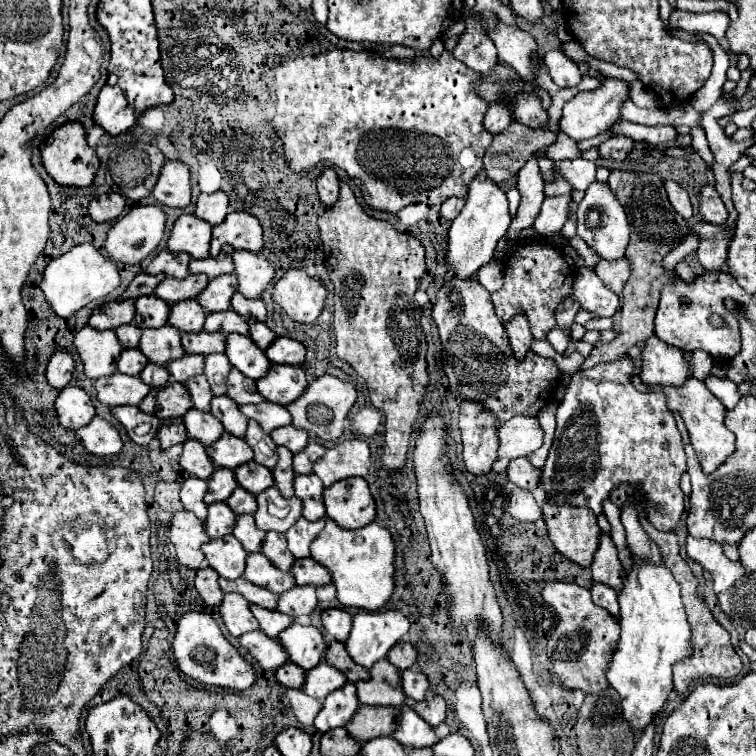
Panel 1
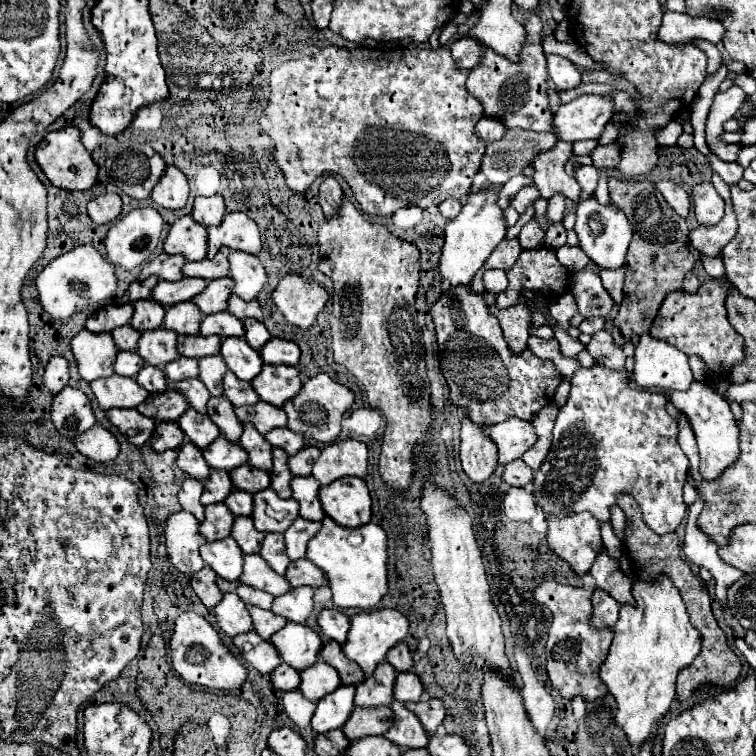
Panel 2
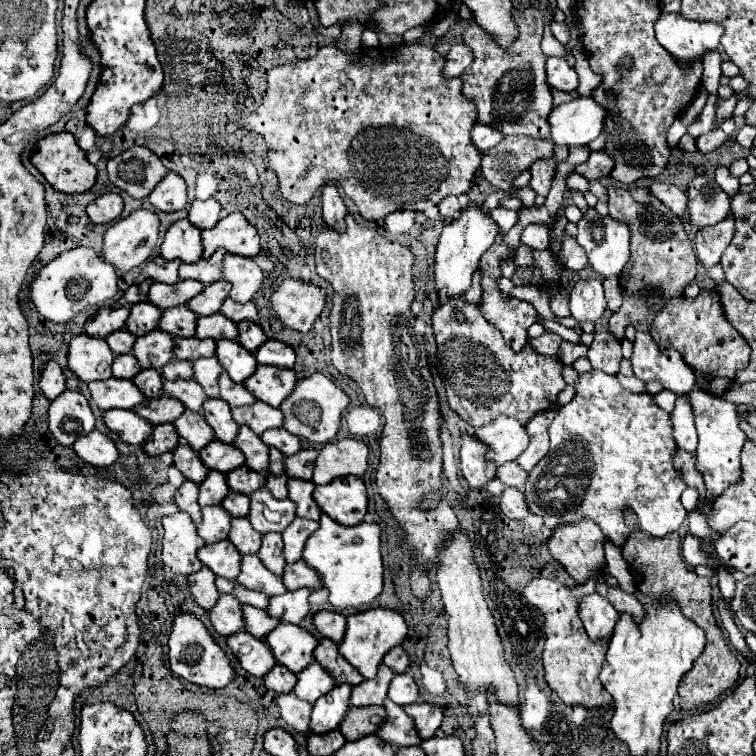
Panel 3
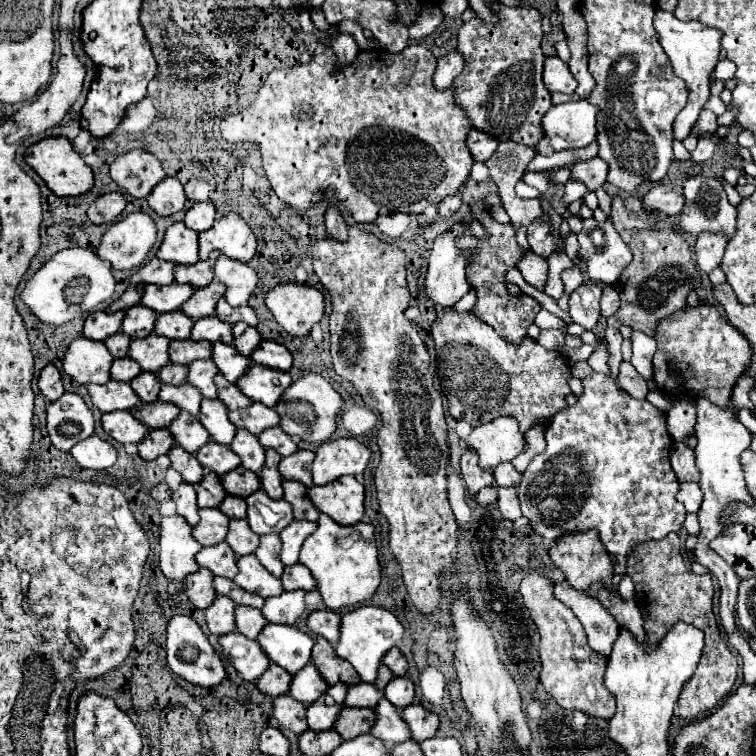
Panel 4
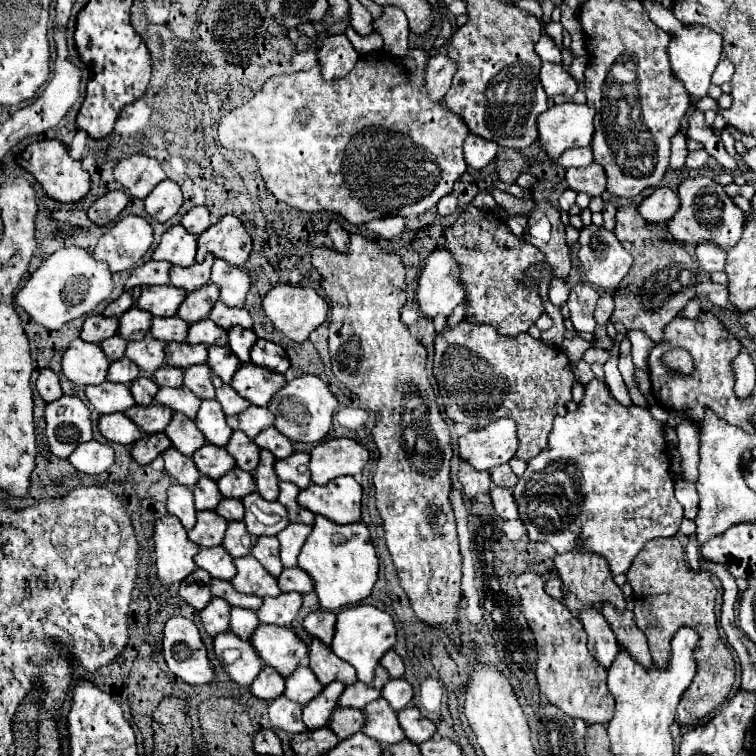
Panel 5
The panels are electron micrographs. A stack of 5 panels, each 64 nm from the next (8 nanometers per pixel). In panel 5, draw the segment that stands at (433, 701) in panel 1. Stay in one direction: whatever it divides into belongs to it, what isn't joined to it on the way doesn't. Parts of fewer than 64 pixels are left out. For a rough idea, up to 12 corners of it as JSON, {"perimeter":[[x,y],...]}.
{"perimeter":[[416,706],[400,710],[398,722],[414,744],[426,742],[436,724]]}

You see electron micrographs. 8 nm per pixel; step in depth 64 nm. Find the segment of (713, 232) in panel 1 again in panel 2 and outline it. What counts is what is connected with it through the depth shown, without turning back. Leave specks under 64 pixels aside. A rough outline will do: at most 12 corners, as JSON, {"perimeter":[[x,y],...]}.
{"perimeter":[[700,254],[704,270],[712,278],[724,276],[722,256]]}

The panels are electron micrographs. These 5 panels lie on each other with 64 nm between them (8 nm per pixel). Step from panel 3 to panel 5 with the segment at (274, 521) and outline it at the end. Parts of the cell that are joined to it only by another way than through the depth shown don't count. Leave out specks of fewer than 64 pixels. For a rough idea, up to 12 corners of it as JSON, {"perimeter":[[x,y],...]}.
{"perimeter":[[258,492],[242,498],[254,536],[276,536],[290,524],[288,508]]}

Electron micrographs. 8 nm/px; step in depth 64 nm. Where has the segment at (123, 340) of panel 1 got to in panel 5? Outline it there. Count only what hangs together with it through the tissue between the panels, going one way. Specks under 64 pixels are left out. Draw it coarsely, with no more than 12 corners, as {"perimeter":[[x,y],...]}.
{"perimeter":[[122,336],[100,342],[106,356],[114,362],[124,358],[128,342]]}

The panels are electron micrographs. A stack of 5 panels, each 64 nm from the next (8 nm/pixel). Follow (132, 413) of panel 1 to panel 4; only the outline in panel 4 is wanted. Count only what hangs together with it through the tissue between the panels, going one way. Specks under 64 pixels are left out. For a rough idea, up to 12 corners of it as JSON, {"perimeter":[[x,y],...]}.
{"perimeter":[[126,410],[102,414],[102,426],[122,444],[148,432]]}

